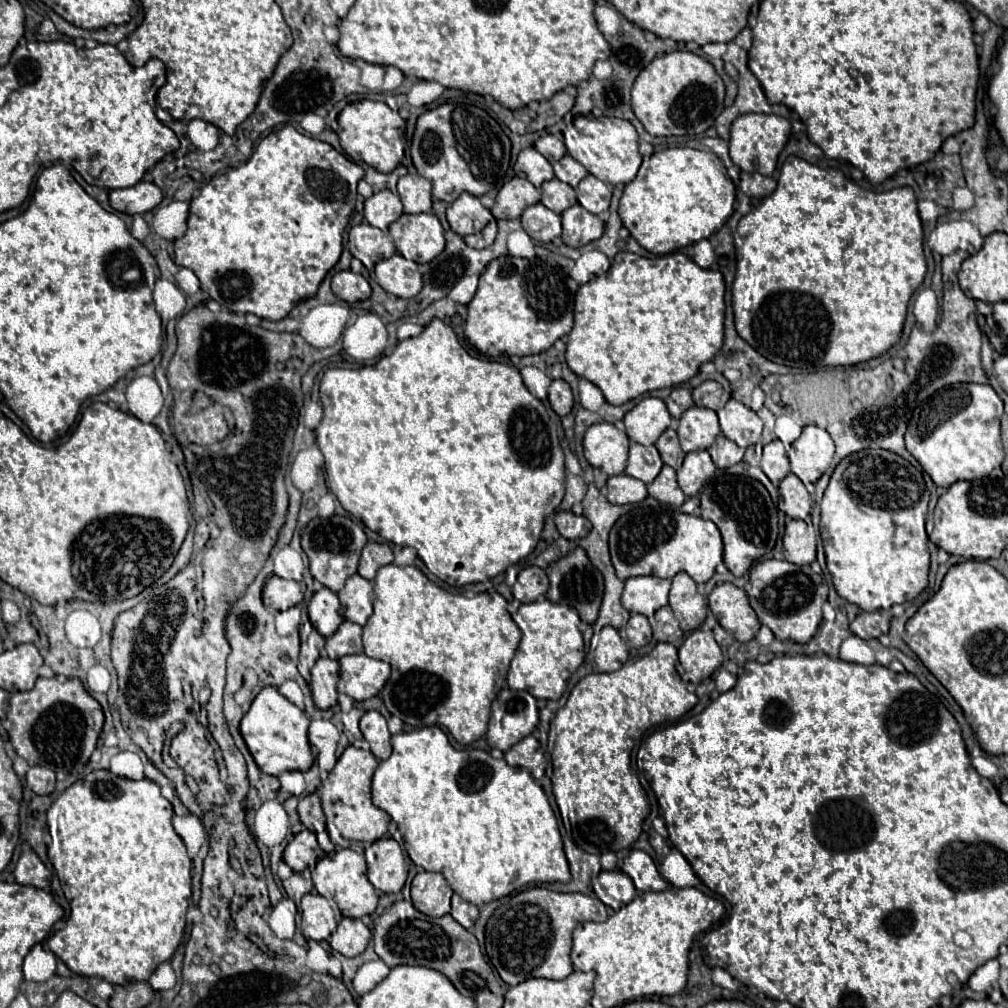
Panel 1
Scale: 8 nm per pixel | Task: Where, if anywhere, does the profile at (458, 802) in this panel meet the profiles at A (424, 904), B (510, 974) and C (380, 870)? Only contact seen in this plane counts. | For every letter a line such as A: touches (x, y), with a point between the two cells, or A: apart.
A: touches (441, 874)
B: touches (512, 893)
C: touches (404, 853)

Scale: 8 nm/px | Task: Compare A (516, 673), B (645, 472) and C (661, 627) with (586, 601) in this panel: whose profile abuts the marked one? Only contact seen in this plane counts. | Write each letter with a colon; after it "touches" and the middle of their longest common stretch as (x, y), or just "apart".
A: touches (566, 604)
B: apart
C: apart

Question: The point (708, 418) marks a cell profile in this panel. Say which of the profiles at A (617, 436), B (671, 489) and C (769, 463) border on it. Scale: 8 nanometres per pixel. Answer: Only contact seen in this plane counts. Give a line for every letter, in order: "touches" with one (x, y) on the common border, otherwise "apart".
A: apart
B: apart
C: apart

